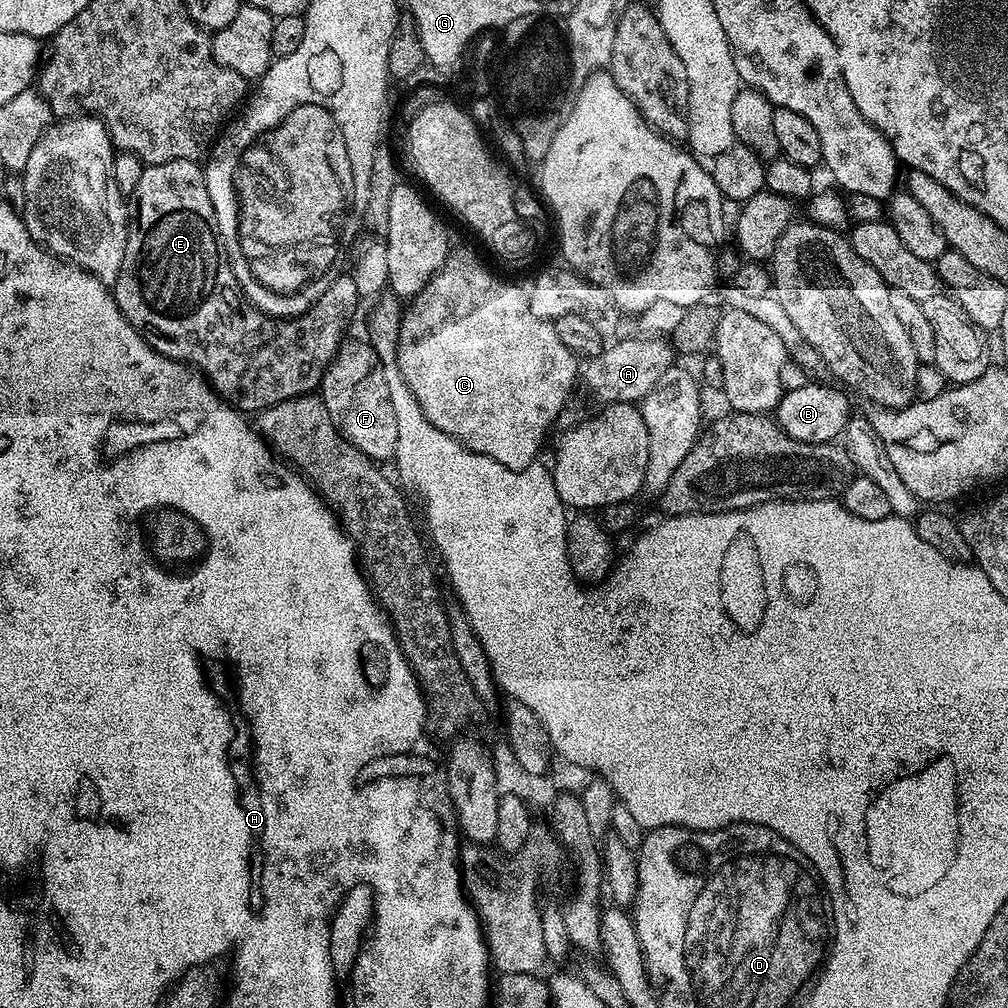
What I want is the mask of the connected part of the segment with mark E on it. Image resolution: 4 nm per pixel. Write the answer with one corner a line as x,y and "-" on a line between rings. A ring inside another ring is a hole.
194,160
150,164
138,178
138,186
130,193
126,258
122,258
114,295
118,310
155,352
191,366
212,385
221,400
245,414
256,414
278,402
315,393
324,369
345,343
344,331
352,315
360,308
358,288
348,274
325,287
319,301
295,318
273,318
249,304
224,255
203,167

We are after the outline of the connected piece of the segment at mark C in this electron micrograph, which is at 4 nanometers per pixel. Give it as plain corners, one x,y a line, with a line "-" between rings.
453,251
448,257
448,261
440,268
440,273
423,288
416,297
407,305
400,321
400,337
396,345
398,346
398,367
402,370
402,378
410,386
410,390
418,398
418,406
422,406
422,414
438,430
450,434
454,439
459,440
464,447
471,452
482,454
486,458
494,458
494,462
502,462
510,470
520,472
526,466
530,466
537,459
540,447
544,444
544,435
552,428
552,423
560,416
560,411
564,408
564,403
568,400
568,395
572,392
576,380
578,384
578,368
576,372
576,357
570,349
562,346
562,338
558,338
555,327
549,321
542,319
528,301
529,293
524,292
516,284
507,284
504,280
499,280
490,269
484,268
484,264
476,256
471,256
468,252

